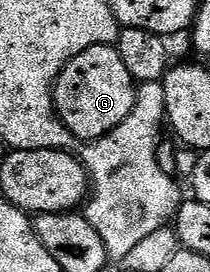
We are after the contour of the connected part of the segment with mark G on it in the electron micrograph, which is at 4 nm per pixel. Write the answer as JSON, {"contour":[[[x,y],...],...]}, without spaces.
{"contour":[[[96,45],[75,55],[57,76],[53,107],[56,116],[73,132],[78,142],[98,141],[119,127],[119,123],[128,121],[133,110],[138,108],[137,89],[138,82],[134,81],[131,71],[127,71],[123,59],[119,59],[119,51],[111,45]]]}

